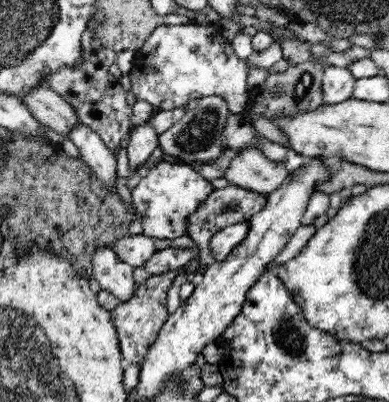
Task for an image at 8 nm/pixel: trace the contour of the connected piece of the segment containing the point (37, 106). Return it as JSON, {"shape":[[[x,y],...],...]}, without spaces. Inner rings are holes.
{"shape":[[[44,85],[32,89],[28,96],[20,99],[40,124],[48,126],[65,139],[81,125],[73,106]]]}

